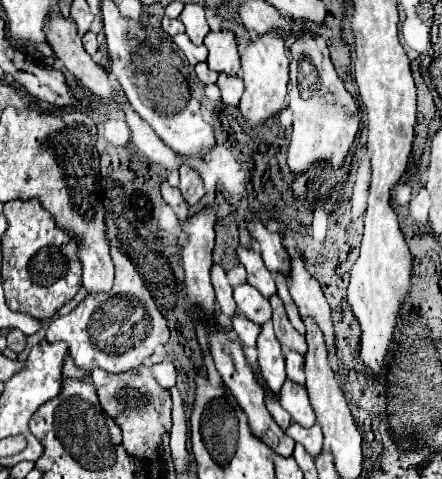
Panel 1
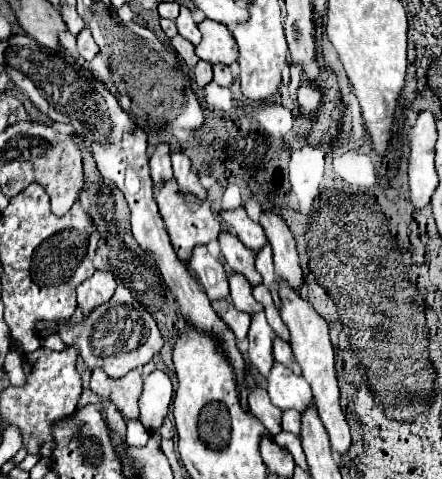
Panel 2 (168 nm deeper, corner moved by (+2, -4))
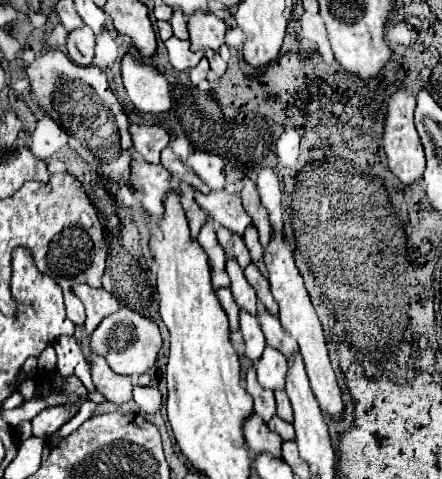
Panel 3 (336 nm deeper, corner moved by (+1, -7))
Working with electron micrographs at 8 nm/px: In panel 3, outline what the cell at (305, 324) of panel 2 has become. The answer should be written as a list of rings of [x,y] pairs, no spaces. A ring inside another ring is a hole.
[[[274,229],[274,235],[270,237],[270,243],[264,247],[264,263],[266,263],[266,269],[268,269],[268,281],[272,285],[272,295],[278,303],[278,317],[280,317],[280,323],[282,327],[296,339],[298,347],[300,347],[300,353],[304,357],[304,363],[306,363],[306,373],[308,373],[308,379],[310,379],[310,387],[320,403],[320,409],[324,415],[328,417],[340,417],[342,415],[342,397],[340,397],[340,387],[336,383],[336,375],[334,375],[334,369],[330,365],[330,359],[328,359],[328,349],[326,349],[326,341],[324,341],[324,335],[322,335],[322,325],[318,321],[318,315],[314,311],[314,305],[310,303],[310,297],[308,297],[308,291],[304,287],[304,281],[294,265],[294,259],[292,259],[292,251],[286,243],[286,237],[280,229]]]

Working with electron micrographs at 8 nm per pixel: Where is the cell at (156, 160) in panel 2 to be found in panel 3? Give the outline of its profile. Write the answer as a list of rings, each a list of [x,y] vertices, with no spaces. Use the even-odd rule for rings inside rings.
[[[130,123],[130,137],[134,143],[134,149],[148,161],[148,163],[160,163],[160,153],[168,145],[170,135],[160,125],[140,125]]]

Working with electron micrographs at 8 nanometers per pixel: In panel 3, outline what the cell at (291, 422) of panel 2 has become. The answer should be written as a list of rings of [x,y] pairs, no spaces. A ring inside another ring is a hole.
[[[274,391],[274,395],[276,395],[276,413],[282,419],[286,419],[288,423],[292,423],[292,405],[290,405],[286,393],[284,391]]]

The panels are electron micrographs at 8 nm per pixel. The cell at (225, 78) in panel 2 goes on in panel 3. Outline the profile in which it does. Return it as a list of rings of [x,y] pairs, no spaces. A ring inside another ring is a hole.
[[[206,49],[204,55],[206,55],[206,59],[208,59],[208,63],[210,63],[210,69],[214,71],[214,75],[222,77],[224,71],[226,71],[226,63],[222,61],[222,57],[220,57],[216,51],[210,51],[210,49]]]

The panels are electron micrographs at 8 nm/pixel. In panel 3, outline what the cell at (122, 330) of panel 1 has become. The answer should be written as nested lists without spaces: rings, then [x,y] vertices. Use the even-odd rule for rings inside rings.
[[[122,307],[114,315],[108,315],[96,327],[96,331],[92,333],[90,347],[92,347],[92,353],[102,355],[108,361],[108,365],[114,373],[128,375],[128,377],[138,377],[154,365],[156,355],[162,347],[162,337],[160,337],[158,325],[152,319],[146,319],[140,313]],[[114,347],[122,347],[122,349],[114,349]]]

